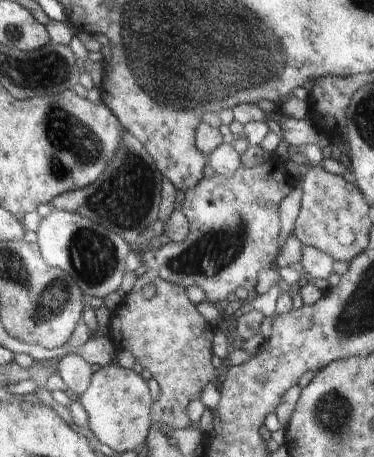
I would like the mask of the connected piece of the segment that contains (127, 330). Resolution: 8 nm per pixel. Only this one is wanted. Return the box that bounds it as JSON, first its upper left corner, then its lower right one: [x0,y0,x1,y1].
[108,270,217,430]

